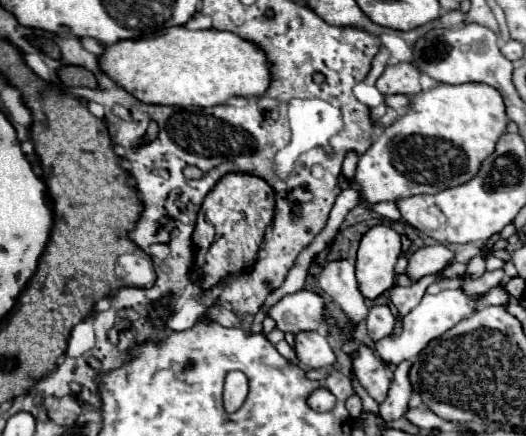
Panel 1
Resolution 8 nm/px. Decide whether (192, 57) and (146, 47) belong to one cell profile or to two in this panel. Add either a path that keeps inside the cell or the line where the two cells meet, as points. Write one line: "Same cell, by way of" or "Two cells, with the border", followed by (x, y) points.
Same cell, by way of (167, 61)

